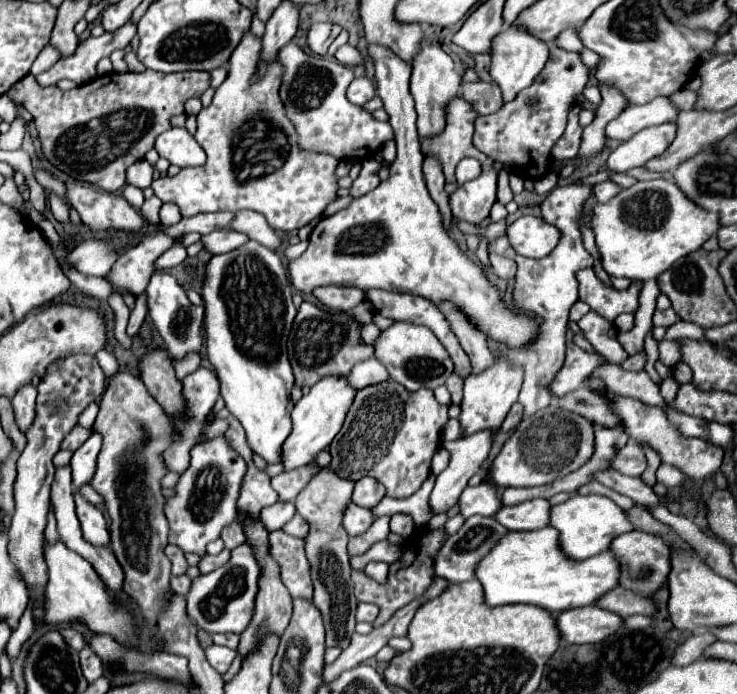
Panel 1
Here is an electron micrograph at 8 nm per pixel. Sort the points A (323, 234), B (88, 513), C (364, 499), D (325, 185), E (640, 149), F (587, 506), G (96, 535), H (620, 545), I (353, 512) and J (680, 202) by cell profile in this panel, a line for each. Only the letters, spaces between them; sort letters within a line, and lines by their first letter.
A
B G
C
D
E
F
H
I
J

